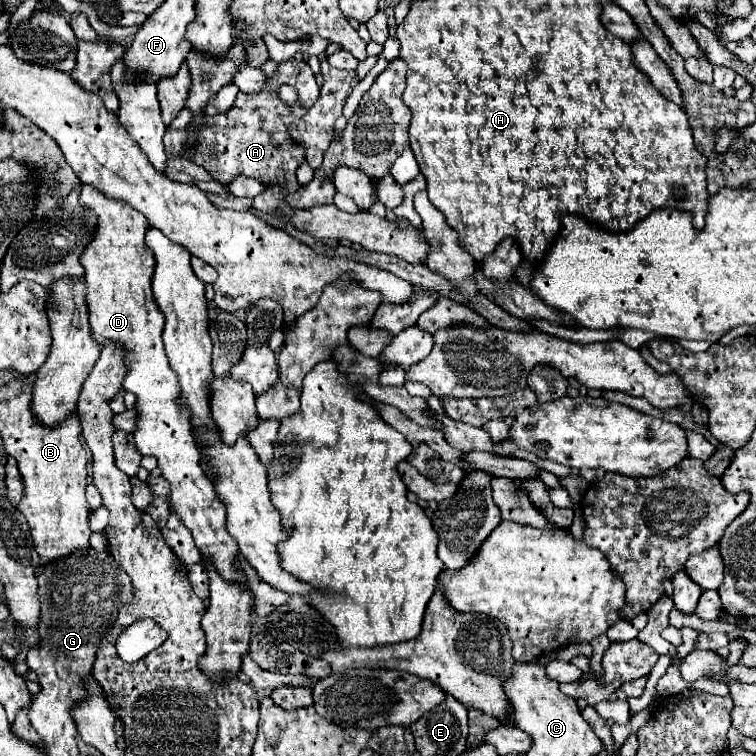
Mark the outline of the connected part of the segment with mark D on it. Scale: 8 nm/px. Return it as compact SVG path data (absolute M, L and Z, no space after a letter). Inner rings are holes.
M89 185L81 187L81 201L85 207L99 215L99 233L95 241L83 251L81 265L85 269L87 295L85 303L89 309L91 335L105 347L105 343L117 343L125 351L127 375L123 389L137 397L137 427L133 431L135 447L141 455L157 459L157 467L163 479L169 481L169 507L179 515L181 523L191 531L195 545L201 553L201 563L211 563L225 581L239 581L235 567L239 549L225 527L225 505L221 505L213 491L211 479L199 465L201 453L191 437L191 411L179 405L179 381L175 371L169 367L161 333L163 315L155 309L152 292L152 276L155 258L145 245L147 221L141 213L135 213L131 205L111 201Z

